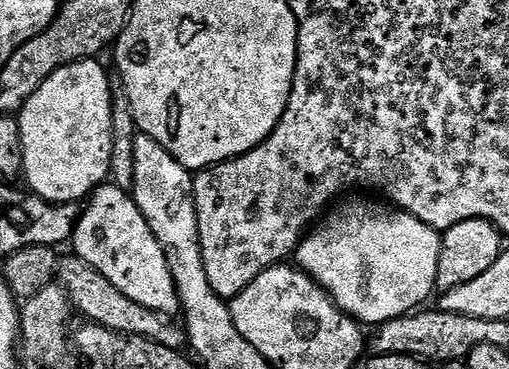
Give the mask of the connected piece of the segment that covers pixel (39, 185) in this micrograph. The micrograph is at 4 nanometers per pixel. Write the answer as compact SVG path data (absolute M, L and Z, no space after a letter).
M97 59L78 60L56 70L28 98L17 117L24 142L24 170L29 191L49 204L82 202L94 189L107 183L112 162L112 83L110 76L98 65Z

